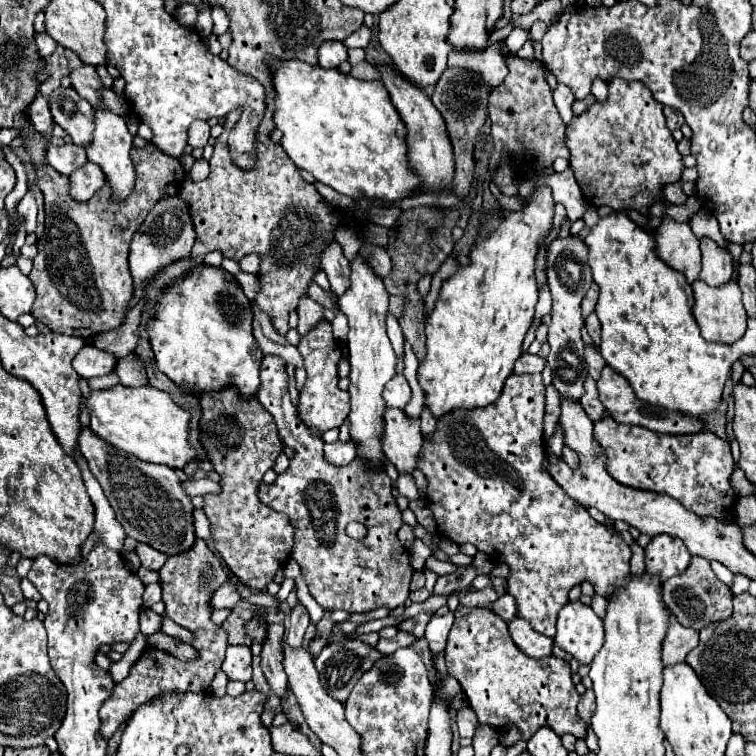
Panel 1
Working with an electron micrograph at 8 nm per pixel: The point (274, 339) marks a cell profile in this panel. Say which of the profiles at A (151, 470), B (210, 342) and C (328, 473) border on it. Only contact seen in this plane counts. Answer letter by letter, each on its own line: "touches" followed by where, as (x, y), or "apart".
A: apart
B: touches (252, 330)
C: touches (276, 356)

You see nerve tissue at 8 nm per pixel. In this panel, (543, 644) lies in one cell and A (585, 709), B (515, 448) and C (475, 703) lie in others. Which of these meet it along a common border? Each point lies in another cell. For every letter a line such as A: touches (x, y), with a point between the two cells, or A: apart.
A: apart
B: touches (534, 628)
C: touches (520, 648)

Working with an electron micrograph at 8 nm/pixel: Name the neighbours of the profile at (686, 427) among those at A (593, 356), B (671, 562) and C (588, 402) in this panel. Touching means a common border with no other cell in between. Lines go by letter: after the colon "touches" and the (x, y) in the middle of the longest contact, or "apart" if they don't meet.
A: touches (601, 372)
B: apart
C: touches (600, 400)

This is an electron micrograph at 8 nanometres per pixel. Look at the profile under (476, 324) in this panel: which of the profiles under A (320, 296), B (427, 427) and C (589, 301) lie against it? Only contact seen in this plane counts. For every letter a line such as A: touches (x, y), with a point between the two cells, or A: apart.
A: apart
B: touches (430, 413)
C: apart

